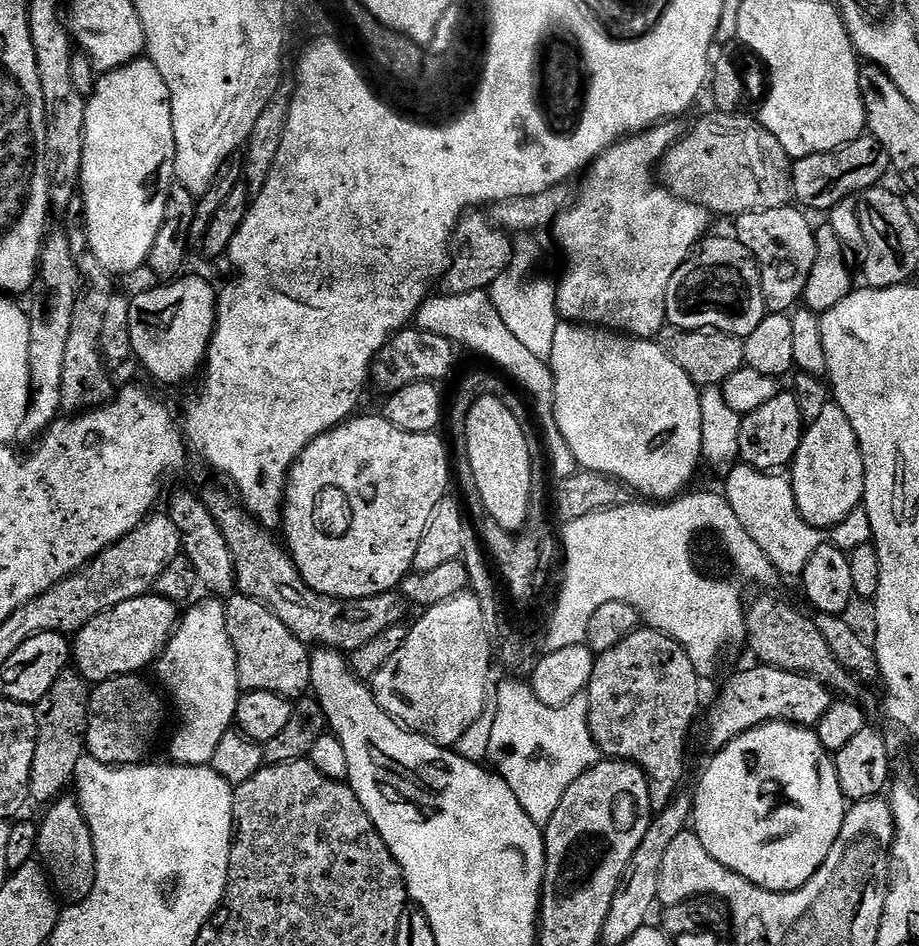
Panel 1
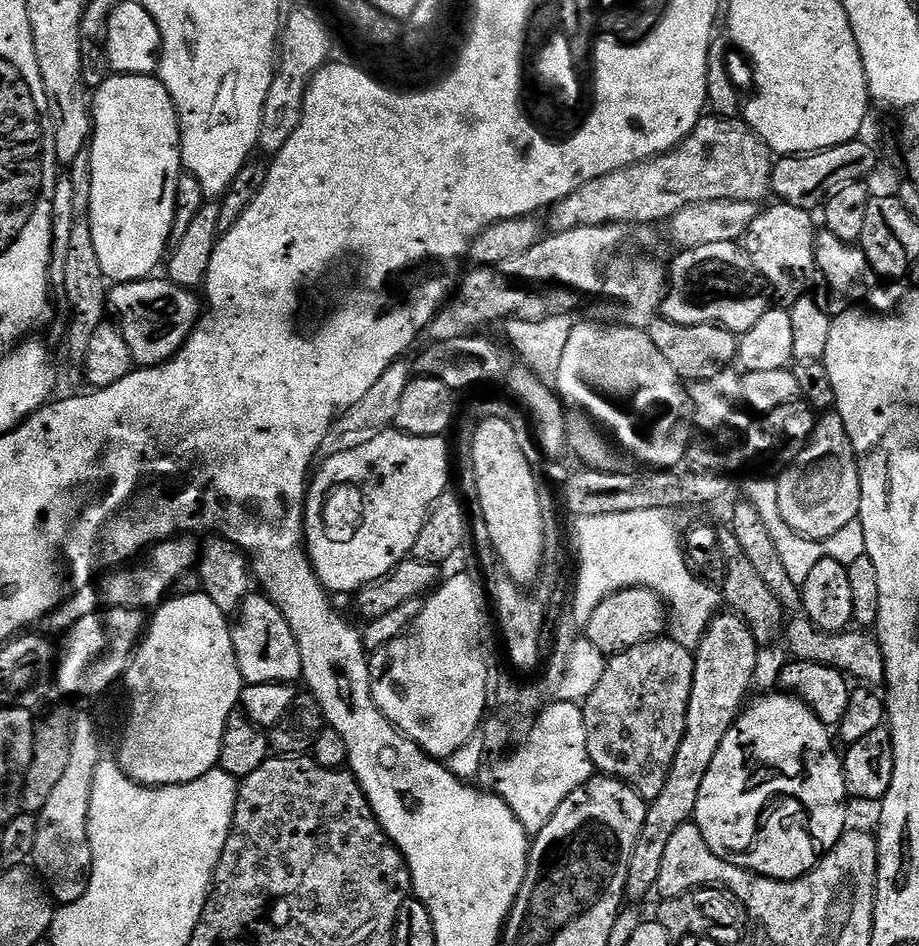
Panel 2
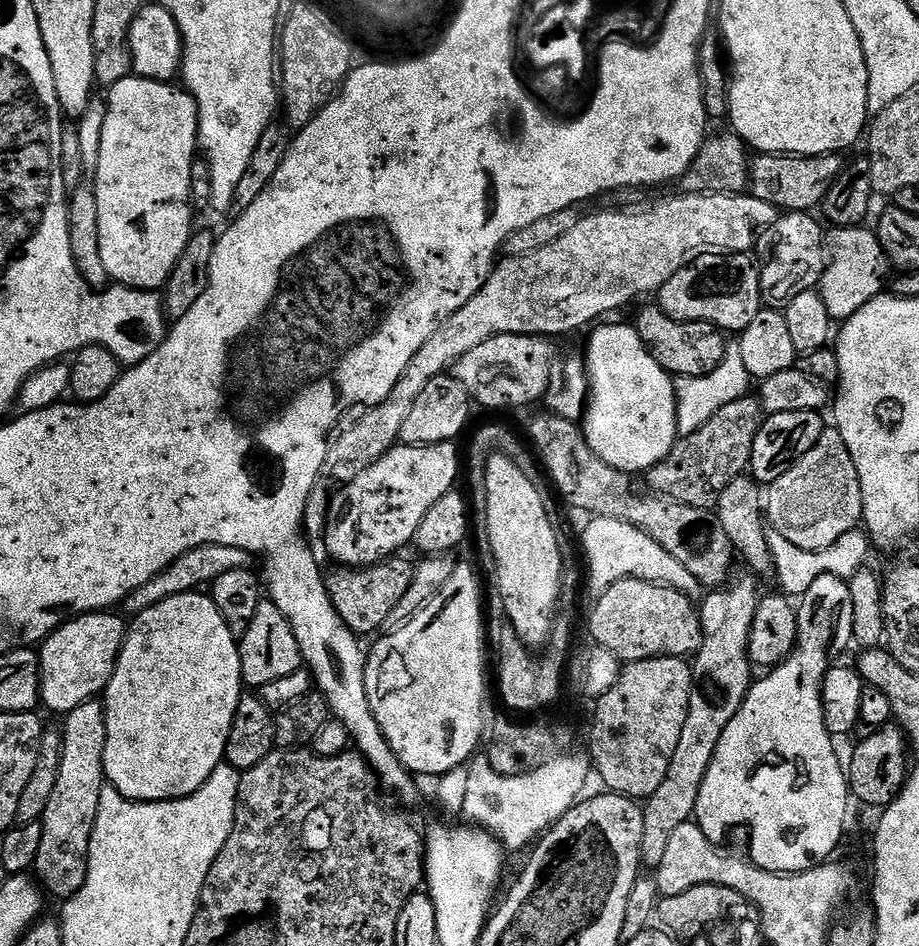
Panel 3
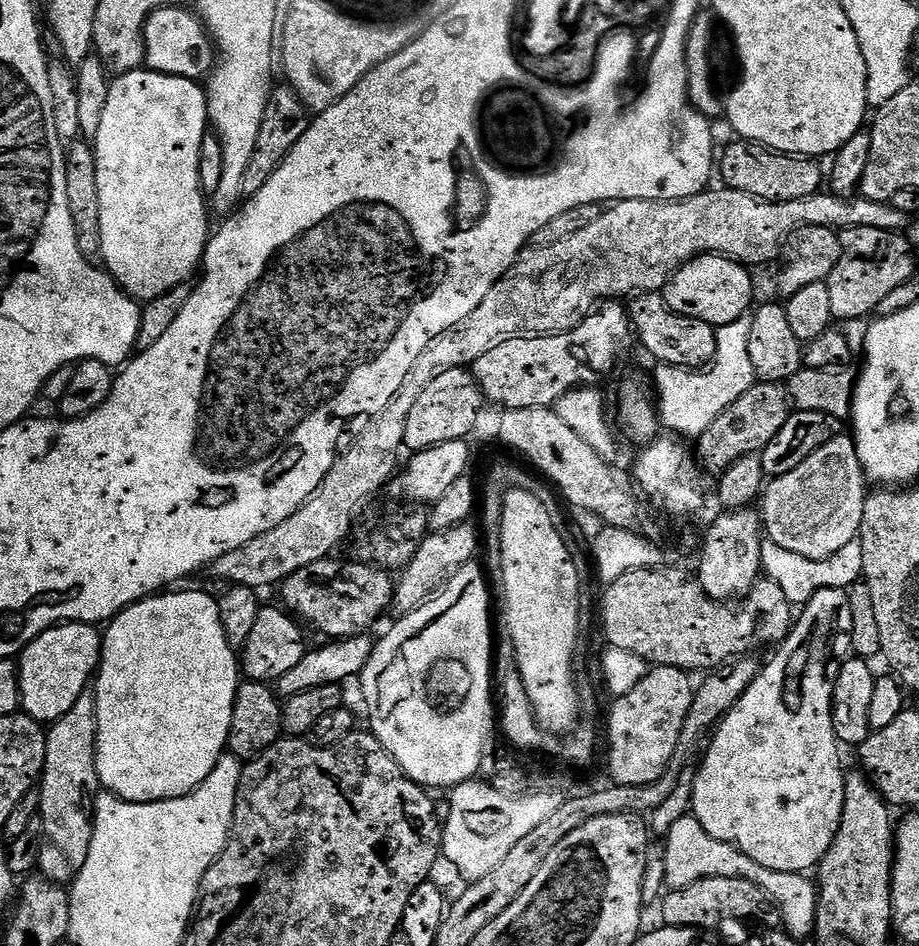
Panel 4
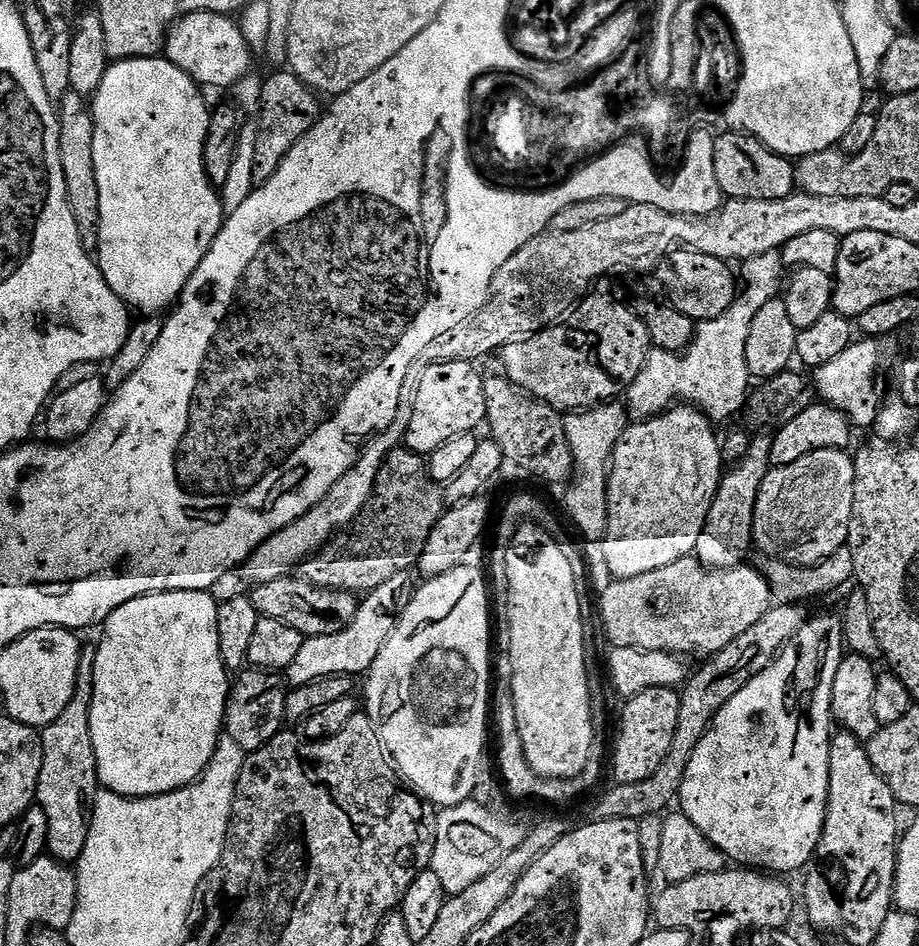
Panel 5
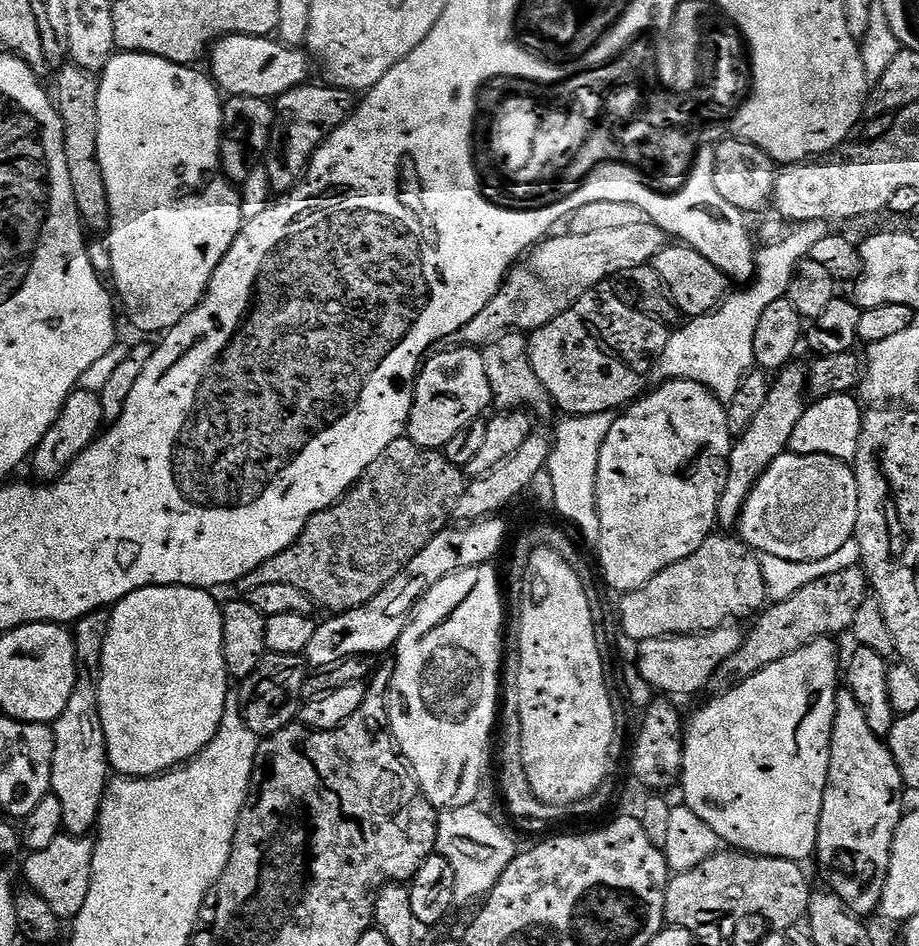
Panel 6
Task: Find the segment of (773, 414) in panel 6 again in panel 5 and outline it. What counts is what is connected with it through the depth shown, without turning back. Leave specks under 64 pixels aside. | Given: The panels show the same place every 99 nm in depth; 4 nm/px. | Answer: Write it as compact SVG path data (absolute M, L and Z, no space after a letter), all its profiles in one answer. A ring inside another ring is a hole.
M757 435L753 439L749 453L735 466L725 471L720 481L720 489L710 506L704 533L698 542L695 555L712 568L733 568L745 563L754 552L756 503L762 490L762 482L773 467L772 440Z

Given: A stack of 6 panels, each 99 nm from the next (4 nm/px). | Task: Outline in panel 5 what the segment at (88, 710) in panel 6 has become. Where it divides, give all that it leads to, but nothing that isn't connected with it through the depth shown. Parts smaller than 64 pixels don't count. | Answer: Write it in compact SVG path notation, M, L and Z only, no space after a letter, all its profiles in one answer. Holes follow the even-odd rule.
M84 690L77 691L66 710L62 710L60 717L42 732L44 766L36 798L39 807L46 810L46 818L50 822L48 852L65 862L79 861L80 855L86 850L90 809L101 787L100 767L96 764L96 750L90 726L91 710L91 695Z

